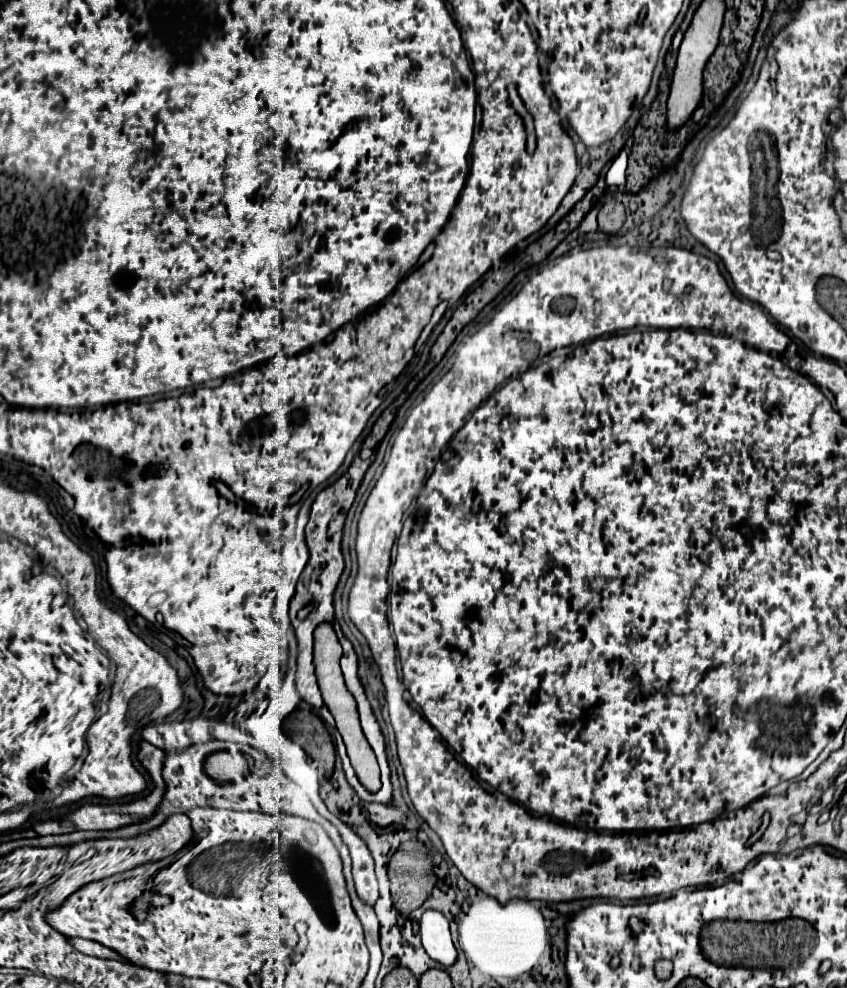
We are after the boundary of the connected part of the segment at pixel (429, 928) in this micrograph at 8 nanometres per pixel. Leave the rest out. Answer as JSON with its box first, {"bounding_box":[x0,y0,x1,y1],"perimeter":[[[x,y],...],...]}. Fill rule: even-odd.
{"bounding_box":[420,910,456,968],"perimeter":[[[428,910],[422,916],[420,922],[420,936],[422,936],[422,946],[426,950],[426,954],[438,962],[442,968],[450,968],[456,962],[456,948],[452,944],[452,936],[450,936],[450,926],[448,920],[436,912],[436,910]]]}

